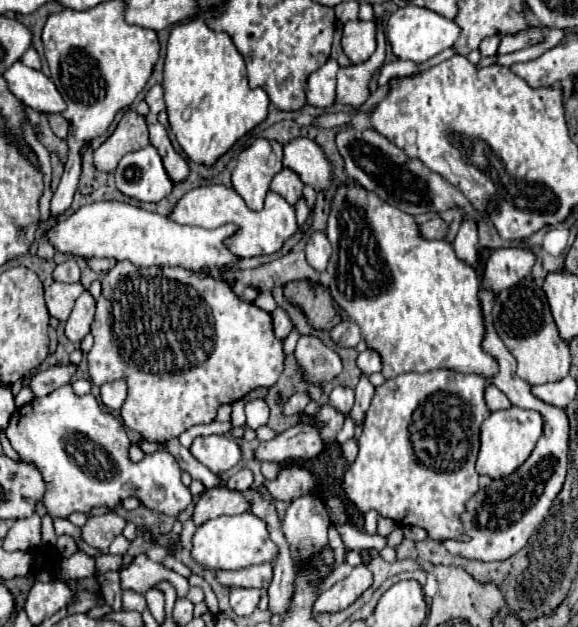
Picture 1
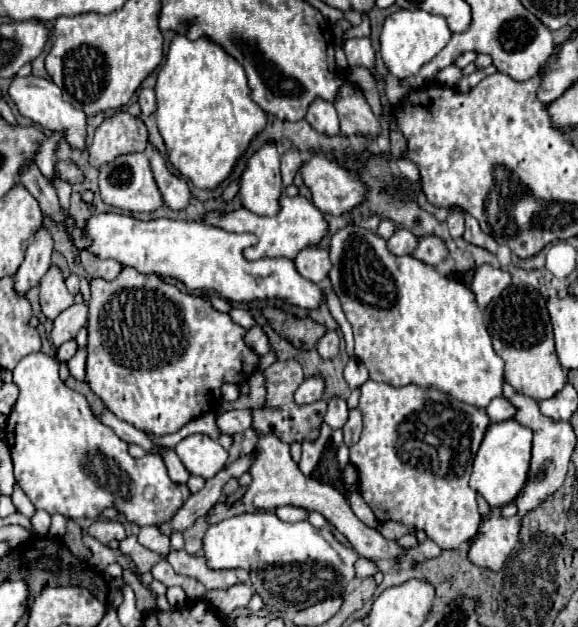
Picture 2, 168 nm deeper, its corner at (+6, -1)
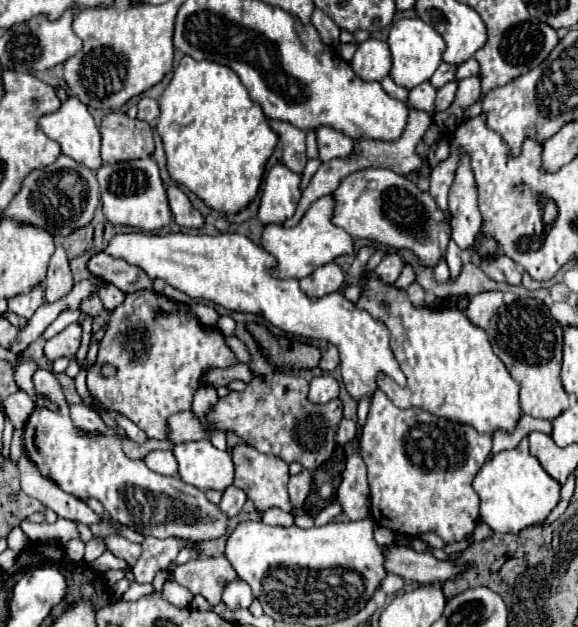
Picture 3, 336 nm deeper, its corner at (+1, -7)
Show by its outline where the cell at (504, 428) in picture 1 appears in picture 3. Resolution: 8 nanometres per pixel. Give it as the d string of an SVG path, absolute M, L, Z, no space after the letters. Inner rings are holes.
M523 439L519 447L501 451L487 461L477 473L473 489L481 499L479 519L497 533L519 533L527 527L541 525L561 501L561 485L531 457L527 439Z

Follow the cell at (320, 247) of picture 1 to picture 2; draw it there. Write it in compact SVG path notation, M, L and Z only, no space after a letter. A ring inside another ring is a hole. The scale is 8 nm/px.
M306 247L306 249L302 249L296 255L294 265L296 265L298 273L304 279L312 281L312 283L320 283L322 279L326 279L328 269L332 267L332 263L328 259L328 251L322 249L322 247Z

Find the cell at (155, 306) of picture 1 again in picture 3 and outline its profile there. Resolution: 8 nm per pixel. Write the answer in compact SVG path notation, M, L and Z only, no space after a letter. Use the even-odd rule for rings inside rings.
M145 291L145 295L127 295L125 303L111 311L111 319L107 323L107 333L101 339L99 355L95 365L87 371L87 389L89 393L105 405L105 409L117 411L131 419L137 427L141 427L151 439L167 439L165 419L177 411L191 409L191 401L195 391L199 389L199 377L213 367L231 367L237 359L231 349L225 345L223 335L215 329L205 331L203 325L187 311L187 305L175 303L165 295ZM101 365L113 365L117 373L113 377L101 377Z

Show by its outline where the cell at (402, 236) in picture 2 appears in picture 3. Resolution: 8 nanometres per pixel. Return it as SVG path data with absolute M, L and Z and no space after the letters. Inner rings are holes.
M391 253L391 255L383 257L383 261L375 267L375 277L381 279L383 283L387 283L387 285L393 285L395 279L399 277L401 269L403 269L401 257L397 253Z

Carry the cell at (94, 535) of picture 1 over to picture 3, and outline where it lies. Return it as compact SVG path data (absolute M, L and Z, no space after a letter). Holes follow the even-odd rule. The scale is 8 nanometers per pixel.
M117 533L105 537L105 543L107 543L107 549L109 549L115 557L127 561L127 567L129 567L129 569L133 567L133 563L137 563L137 559L139 559L139 555L141 555L141 545L139 545L139 543L133 543L133 541L129 541L129 539L125 539L125 537L117 535Z

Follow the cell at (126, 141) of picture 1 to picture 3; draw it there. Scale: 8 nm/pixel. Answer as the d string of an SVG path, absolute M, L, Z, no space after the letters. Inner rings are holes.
M111 111L101 125L101 157L105 163L143 159L155 151L153 131L145 121L129 119L121 111Z

